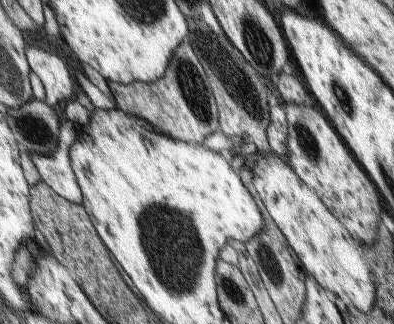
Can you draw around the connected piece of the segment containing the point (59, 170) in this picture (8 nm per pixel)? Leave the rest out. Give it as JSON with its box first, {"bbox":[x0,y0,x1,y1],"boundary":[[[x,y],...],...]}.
{"bbox":[28,119,82,205],"boundary":[[[62,119],[60,121],[60,133],[58,133],[58,145],[56,151],[50,157],[42,157],[36,153],[28,153],[30,161],[38,169],[42,181],[50,185],[54,193],[64,197],[66,201],[74,205],[82,205],[82,191],[76,183],[76,175],[70,165],[70,147],[78,141],[78,127],[72,121]]]}

